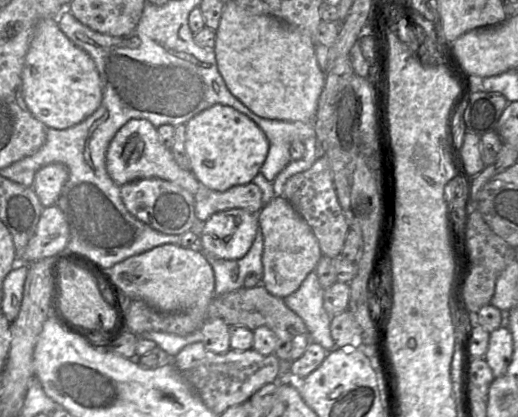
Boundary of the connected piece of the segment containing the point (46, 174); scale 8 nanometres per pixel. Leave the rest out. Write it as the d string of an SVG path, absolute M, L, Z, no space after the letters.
M50 163L35 173L32 188L43 207L56 204L68 177L68 167L63 163Z

